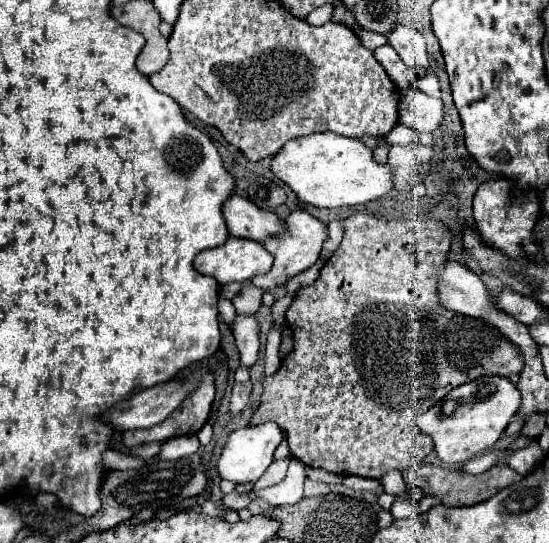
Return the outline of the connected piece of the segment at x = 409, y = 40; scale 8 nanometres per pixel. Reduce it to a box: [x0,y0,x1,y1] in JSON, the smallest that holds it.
[389,24,429,66]

